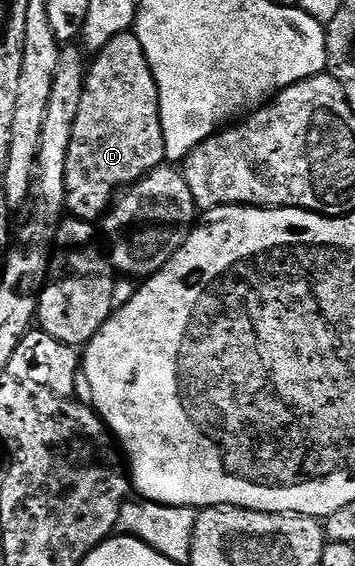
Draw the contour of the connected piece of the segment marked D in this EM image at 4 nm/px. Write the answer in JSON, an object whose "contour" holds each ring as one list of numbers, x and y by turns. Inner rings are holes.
{"contour":[[127,32,115,36,113,40,108,40,108,44,104,44,101,52,93,55,86,72,84,96,80,96,80,112,72,128,72,144,68,144,64,164,66,210,75,218,91,224,97,223,113,206,120,192,148,176,166,161,160,96,152,68,148,64,148,56,144,56,144,48,137,33]]}

